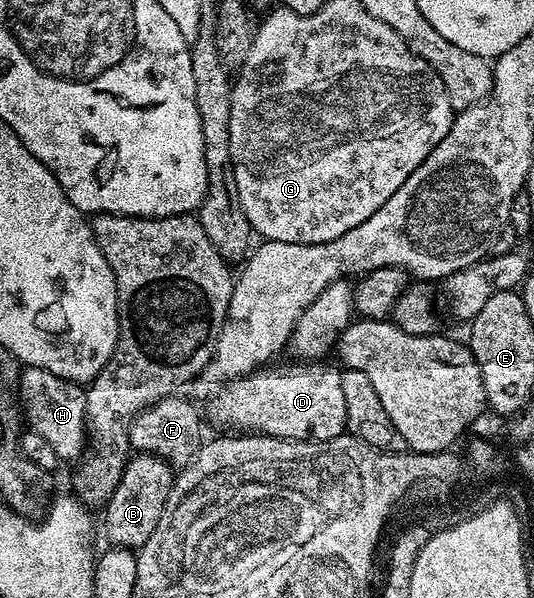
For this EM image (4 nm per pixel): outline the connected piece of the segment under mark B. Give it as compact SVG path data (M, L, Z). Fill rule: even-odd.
M140 452L129 461L118 488L103 511L104 530L113 547L139 548L146 544L146 540L150 540L154 528L158 528L158 520L162 520L173 481L173 467L156 454Z

